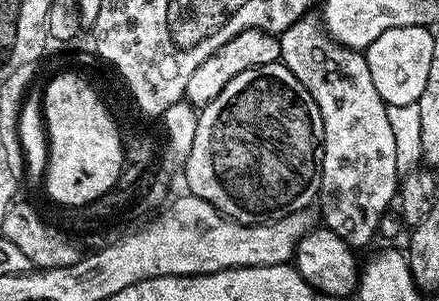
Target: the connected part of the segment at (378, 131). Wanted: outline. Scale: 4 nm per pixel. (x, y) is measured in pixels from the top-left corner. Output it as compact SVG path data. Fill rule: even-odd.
M313 17L302 18L294 25L290 25L286 30L279 32L279 62L285 63L290 69L290 73L294 73L294 77L298 77L298 81L302 81L302 85L306 85L310 97L314 97L314 101L318 105L318 113L322 113L322 125L324 126L324 152L322 153L322 177L320 178L318 211L322 216L323 226L327 227L329 231L338 233L338 237L342 237L342 241L346 241L349 247L353 249L361 249L360 247L366 246L367 243L375 237L376 230L379 229L380 222L383 221L384 214L388 211L388 206L390 206L391 203L393 206L394 200L398 195L398 184L402 178L402 174L398 171L397 162L395 160L393 130L390 129L390 122L387 116L388 104L382 101L378 89L374 89L374 77L370 77L370 65L368 64L365 52L360 49L344 47L336 42L336 40L333 39L322 26L321 20L319 18L312 18Z

